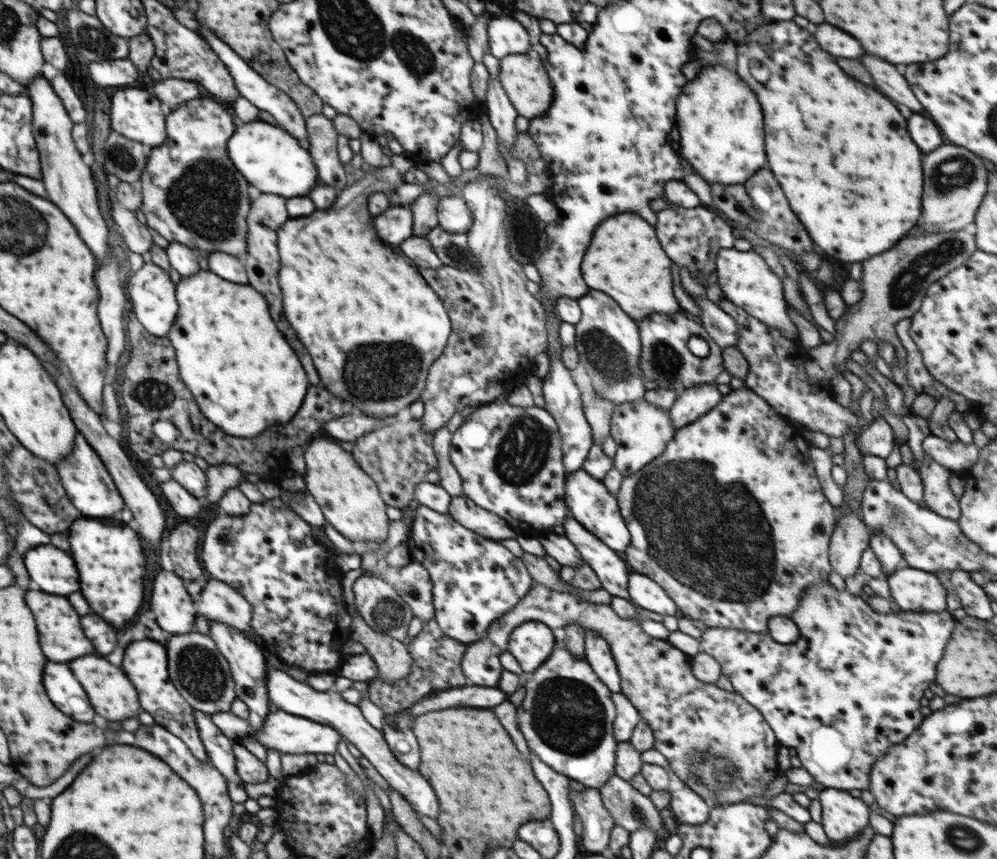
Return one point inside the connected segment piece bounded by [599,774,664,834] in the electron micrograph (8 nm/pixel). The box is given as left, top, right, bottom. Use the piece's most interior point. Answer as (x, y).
(632, 810)

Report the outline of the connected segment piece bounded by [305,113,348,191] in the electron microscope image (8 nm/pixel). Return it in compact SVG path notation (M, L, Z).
M313 114L305 119L309 134L309 153L318 170L318 178L327 186L342 190L348 186L346 165L340 162L336 150L338 133L333 120L320 114Z

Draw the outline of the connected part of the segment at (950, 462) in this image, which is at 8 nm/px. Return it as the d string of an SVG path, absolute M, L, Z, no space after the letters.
M927 435L922 440L922 449L936 462L952 472L969 470L979 456L980 450L974 443L965 444L961 441L946 441L936 435Z

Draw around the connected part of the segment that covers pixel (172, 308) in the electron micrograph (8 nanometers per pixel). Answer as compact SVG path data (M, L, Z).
M148 259L138 271L132 273L128 282L128 294L130 294L134 314L153 335L158 335L160 338L166 337L171 332L179 310L175 298L176 285L170 280L169 273Z

